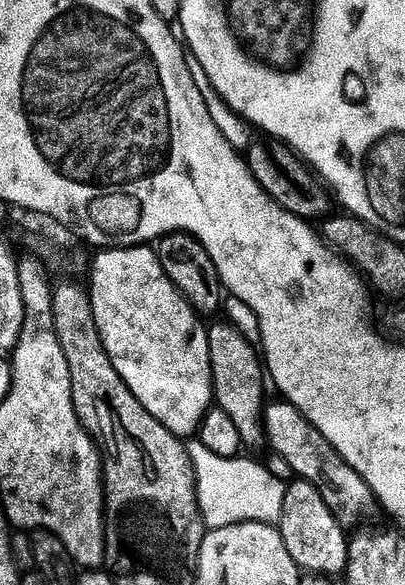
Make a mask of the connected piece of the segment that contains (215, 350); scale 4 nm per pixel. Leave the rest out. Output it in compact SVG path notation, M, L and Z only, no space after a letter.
M230 321L210 324L207 332L209 337L209 357L213 369L213 389L218 410L229 413L233 425L237 425L237 433L241 433L244 444L248 448L264 446L263 430L263 379L265 383L265 364L261 351L252 340L246 339L238 327Z

